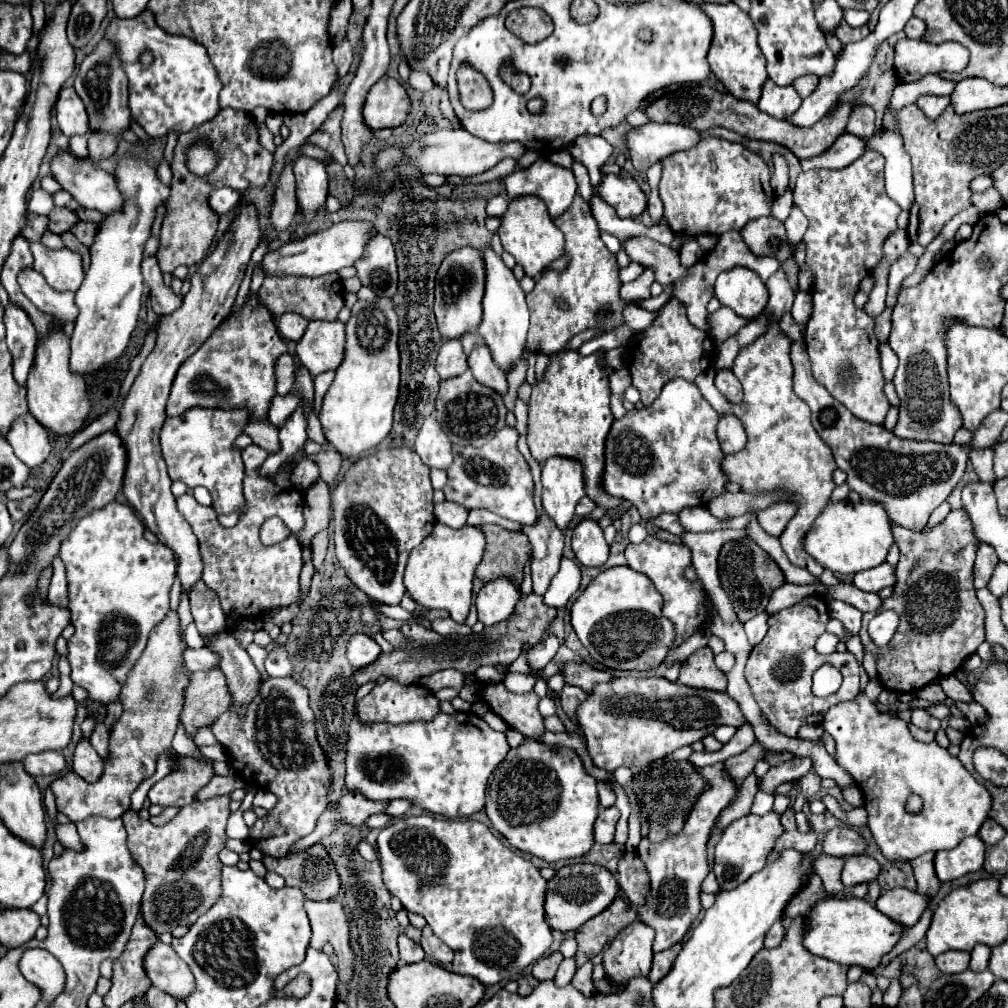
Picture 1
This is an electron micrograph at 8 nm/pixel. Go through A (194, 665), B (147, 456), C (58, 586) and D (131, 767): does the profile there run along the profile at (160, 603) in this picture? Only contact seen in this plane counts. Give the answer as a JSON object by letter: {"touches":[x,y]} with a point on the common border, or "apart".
{"A":"apart","B":{"touches":[167,547]},"C":{"touches":[65,579]},"D":{"touches":[141,654]}}

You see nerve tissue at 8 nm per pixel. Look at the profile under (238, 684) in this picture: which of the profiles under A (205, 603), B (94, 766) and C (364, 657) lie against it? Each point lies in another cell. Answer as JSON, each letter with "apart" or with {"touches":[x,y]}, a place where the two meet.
{"A":{"touches":[217,635]},"B":"apart","C":"apart"}

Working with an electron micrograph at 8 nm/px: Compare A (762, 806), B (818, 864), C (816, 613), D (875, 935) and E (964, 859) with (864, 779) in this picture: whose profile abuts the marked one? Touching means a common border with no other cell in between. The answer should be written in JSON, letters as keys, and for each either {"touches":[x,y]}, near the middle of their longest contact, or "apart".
{"A":"apart","B":"apart","C":{"touches":[835,705]},"D":"apart","E":{"touches":[957,844]}}

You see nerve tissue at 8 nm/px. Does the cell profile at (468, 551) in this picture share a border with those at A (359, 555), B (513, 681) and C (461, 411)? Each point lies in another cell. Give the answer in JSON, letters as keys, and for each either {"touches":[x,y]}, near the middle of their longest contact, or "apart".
{"A":{"touches":[409,554]},"B":"apart","C":"apart"}

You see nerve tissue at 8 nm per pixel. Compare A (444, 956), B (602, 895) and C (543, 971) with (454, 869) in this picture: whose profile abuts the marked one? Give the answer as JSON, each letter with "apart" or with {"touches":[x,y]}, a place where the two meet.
{"A":{"touches":[443,942]},"B":{"touches":[544,909]},"C":{"touches":[540,957]}}

